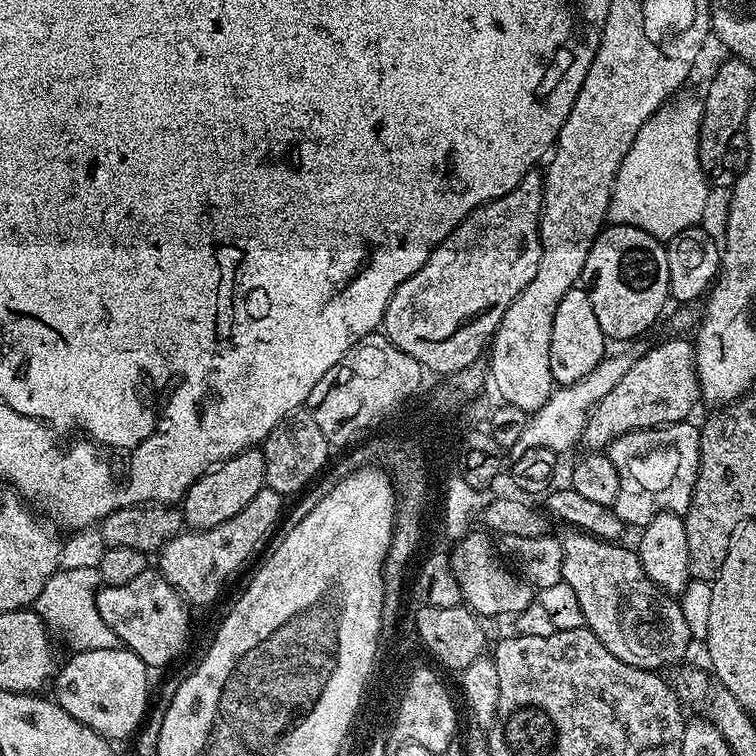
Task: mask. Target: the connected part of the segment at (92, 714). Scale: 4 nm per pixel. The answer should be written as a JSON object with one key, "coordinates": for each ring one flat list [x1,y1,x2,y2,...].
{"coordinates":[[128,648,73,651,68,661,59,665,54,676,54,699,78,722,90,726,109,742,124,740,144,724,148,708,148,675,150,669]]}

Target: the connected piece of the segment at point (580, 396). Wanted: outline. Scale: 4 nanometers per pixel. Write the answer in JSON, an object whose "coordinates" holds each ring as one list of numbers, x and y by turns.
{"coordinates":[[624,354,607,355,603,360,600,360,598,366,590,374,586,374,585,378,579,379,576,383,557,387,547,402,529,417,521,437,508,450,509,457,516,459,522,454,526,454,526,451,530,449,544,448,557,454,563,454,575,443,578,444,583,437,588,413,606,394,610,394,610,391,614,390,619,379,629,370,631,361,631,357]]}

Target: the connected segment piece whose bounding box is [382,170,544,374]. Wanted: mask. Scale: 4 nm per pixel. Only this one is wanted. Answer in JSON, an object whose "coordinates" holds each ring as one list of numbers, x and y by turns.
{"coordinates":[[533,170,524,175,522,182,518,182,518,186,514,186,514,190,510,190,510,194,506,194,497,200,489,200,482,207,475,208,446,239,440,242,440,245,430,254,430,258,426,258,424,265,414,274,410,274,410,278,406,278,406,282,402,282,398,286,398,290,394,290,390,302,386,306,386,314,382,325,382,331,388,337,388,340,394,342,394,346,398,346,398,350,402,350,402,354,410,354,410,358,417,360,429,373,451,374,460,372,464,368,469,368,471,364,477,363,481,359,479,356,483,352,485,355,486,349,491,345,492,335,498,330,498,326,502,322,502,314,506,314,510,302,514,302,514,298,518,298,518,294,522,294,522,290,526,290,526,286,530,286,530,278,534,278,534,274,538,274,540,211,543,205,544,177,539,171]]}

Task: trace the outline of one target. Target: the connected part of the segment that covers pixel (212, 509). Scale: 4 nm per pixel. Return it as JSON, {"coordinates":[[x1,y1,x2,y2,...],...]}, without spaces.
{"coordinates":[[259,447,248,448,242,454,217,464,206,475,199,476,184,495,182,511,185,525,192,530,203,530,234,518,234,514,238,514,238,510,243,510,250,503,250,498,258,494,258,490,266,487,265,474,264,453]]}

